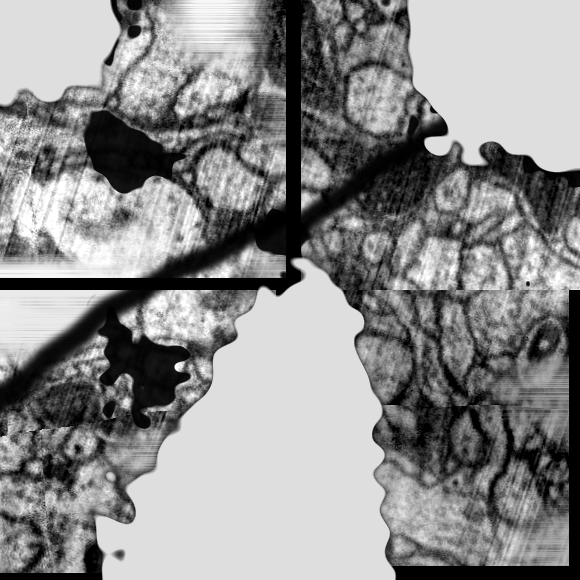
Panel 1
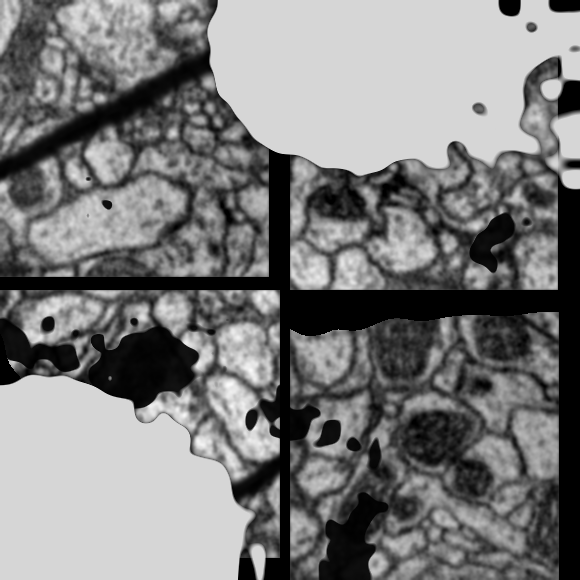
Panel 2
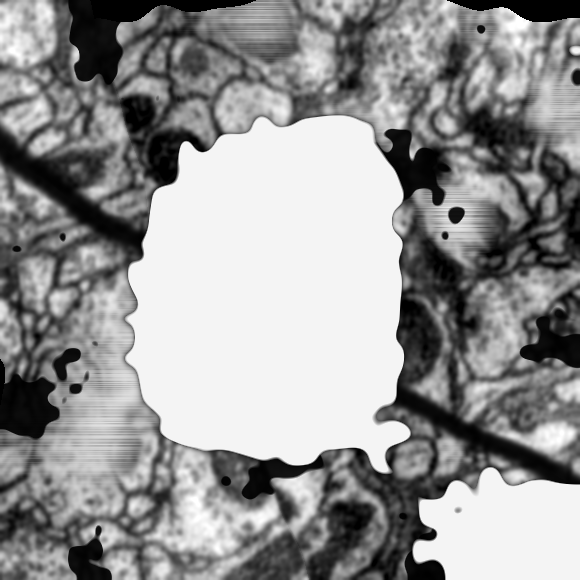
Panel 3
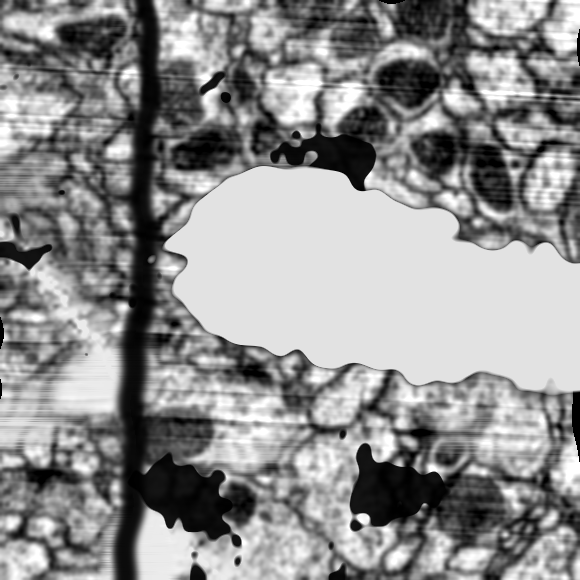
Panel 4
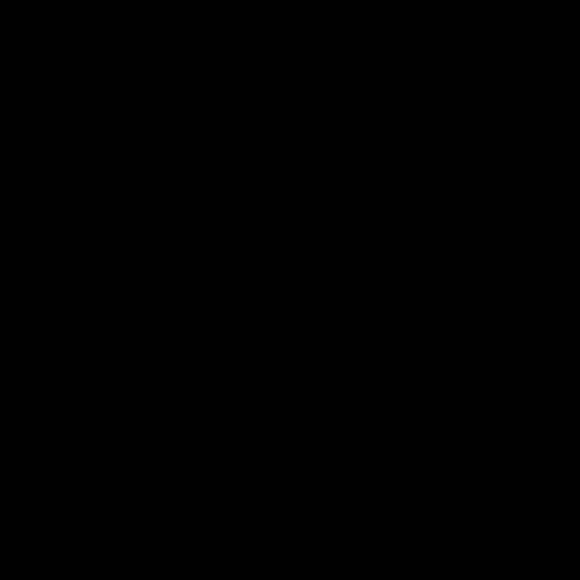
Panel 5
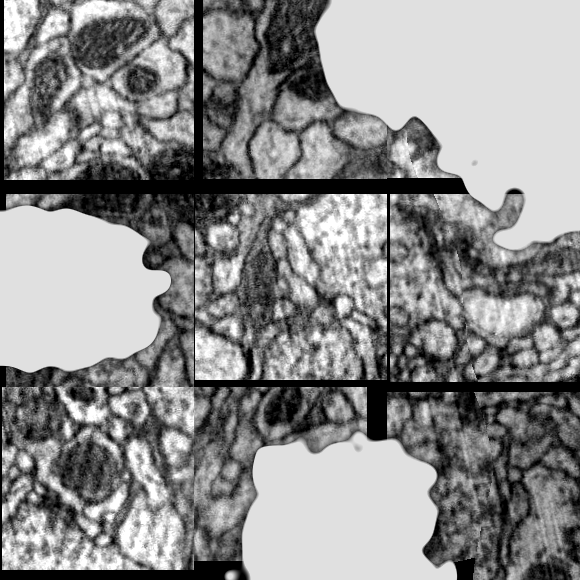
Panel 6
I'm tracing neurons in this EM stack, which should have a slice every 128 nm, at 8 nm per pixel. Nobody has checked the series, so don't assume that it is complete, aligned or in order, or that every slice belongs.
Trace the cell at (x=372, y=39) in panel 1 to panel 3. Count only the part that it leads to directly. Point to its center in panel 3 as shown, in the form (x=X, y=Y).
(x=197, y=69)

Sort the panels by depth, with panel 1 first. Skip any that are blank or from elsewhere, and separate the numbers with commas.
1, 6, 2, 4, 3

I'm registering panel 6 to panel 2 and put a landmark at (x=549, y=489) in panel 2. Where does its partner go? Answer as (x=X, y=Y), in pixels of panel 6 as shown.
(x=216, y=79)

